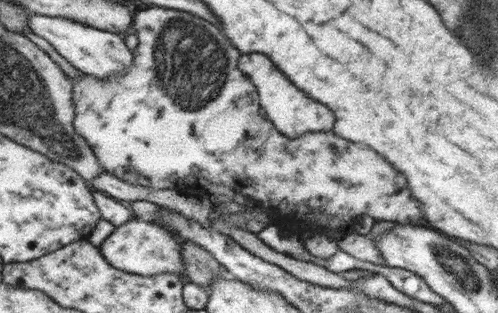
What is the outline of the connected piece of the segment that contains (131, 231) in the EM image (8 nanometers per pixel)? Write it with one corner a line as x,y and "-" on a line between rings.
134,217
124,226
115,227
110,238
106,238
106,242
99,250
102,257
106,259
106,263
126,273
141,276
185,274
182,260
180,260
180,246
166,230
160,228
160,225
152,224
151,219
144,221

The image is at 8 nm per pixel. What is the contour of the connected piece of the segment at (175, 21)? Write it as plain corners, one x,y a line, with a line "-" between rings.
149,7
141,10
133,17
131,31
139,38
138,46
131,50
133,54
132,64
125,71
111,74
106,80
102,80
80,72
78,78
73,78
74,101
76,101
76,118
74,125
76,131
85,138
85,141
96,151
97,158
101,166
105,167
108,174
116,175
124,182
132,184
132,186
152,186
156,190
166,190
166,188
177,189
187,196
202,197
205,195
205,187
202,180
206,180
205,184
222,184
228,186
236,192
240,192
247,199
254,200
266,214
278,208
284,200
284,218
294,218
298,228
303,226
313,226
316,219
320,216
330,216
332,221
328,221
326,227
329,229
341,229
342,221
353,223
354,219
370,215
375,221
395,222
398,225
420,224
424,220
422,214
421,202
418,202
412,195
406,178
402,178
402,174
398,170
394,170
394,166
390,166
390,162
386,162
378,152
358,146
354,142
344,140
332,131
320,131
315,133
303,134
302,139
292,140
285,134
278,132
269,120
265,110
260,106
259,94
252,81
237,67
238,59
242,52
238,52
228,38
224,36
224,32
220,32
217,26
214,26
207,20
198,18
197,15
190,14
183,10
164,9
161,7

